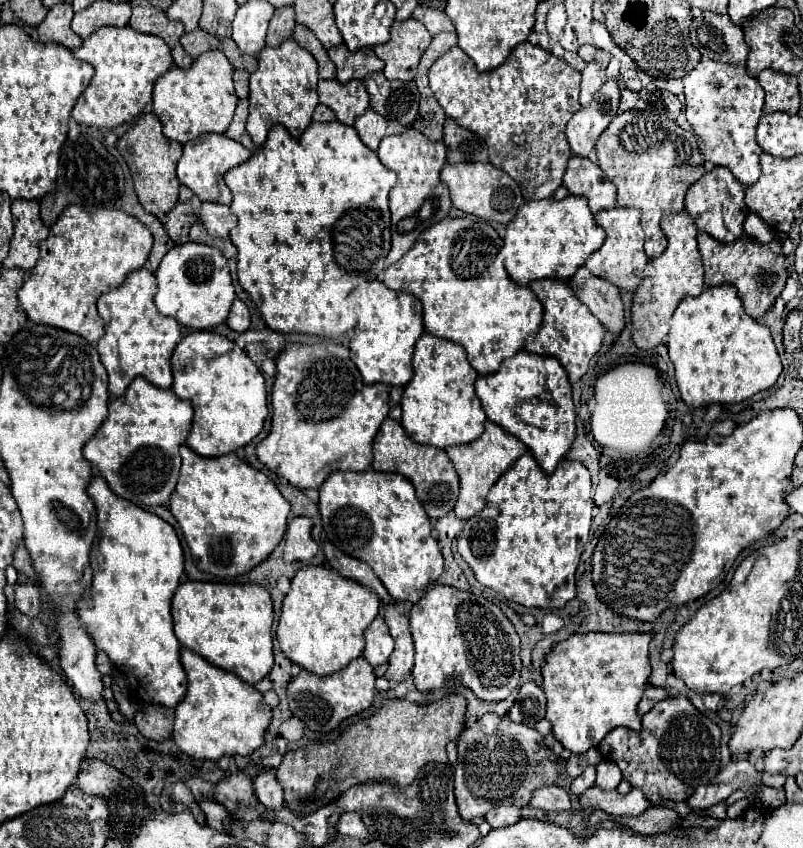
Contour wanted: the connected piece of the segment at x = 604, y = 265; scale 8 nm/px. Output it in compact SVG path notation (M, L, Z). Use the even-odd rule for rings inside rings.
M613 207L613 209L597 211L595 223L605 229L607 239L601 245L601 249L597 249L595 253L589 255L589 259L585 263L593 275L603 277L603 279L611 281L613 285L617 285L619 289L627 289L627 291L635 291L639 287L641 279L645 277L647 255L643 251L645 237L643 237L639 219L641 219L641 211L637 211L633 207Z

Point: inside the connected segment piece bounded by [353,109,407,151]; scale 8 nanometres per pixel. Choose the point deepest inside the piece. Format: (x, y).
(371, 127)

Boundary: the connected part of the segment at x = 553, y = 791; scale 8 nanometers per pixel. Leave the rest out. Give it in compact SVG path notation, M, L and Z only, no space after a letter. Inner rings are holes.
M553 783L551 787L541 787L533 791L533 799L529 801L529 807L543 811L565 811L571 809L571 799L563 787Z

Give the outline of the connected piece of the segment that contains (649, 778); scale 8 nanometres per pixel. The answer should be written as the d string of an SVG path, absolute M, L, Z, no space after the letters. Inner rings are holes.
M677 695L677 697L669 697L659 701L645 717L643 717L643 729L641 731L633 731L633 729L625 729L625 727L617 727L613 729L601 743L599 743L599 751L603 755L605 761L613 761L619 765L623 779L627 779L631 783L631 787L641 789L643 795L647 795L647 799L657 805L663 799L671 799L671 801L687 801L689 795L693 795L693 791L707 783L709 779L713 779L719 771L719 739L721 739L721 731L719 727L705 717L701 711L697 711L691 701L685 695Z

